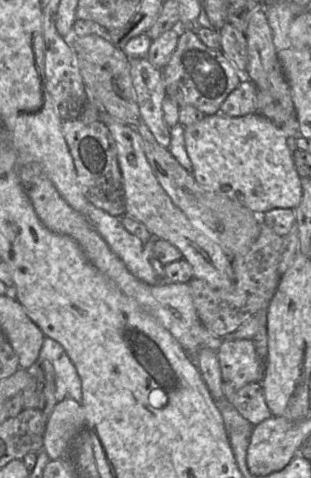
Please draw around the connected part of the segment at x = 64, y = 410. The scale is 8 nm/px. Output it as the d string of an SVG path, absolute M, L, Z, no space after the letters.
M73 399L58 402L47 420L43 451L50 460L67 459L75 437L85 428L81 403Z

